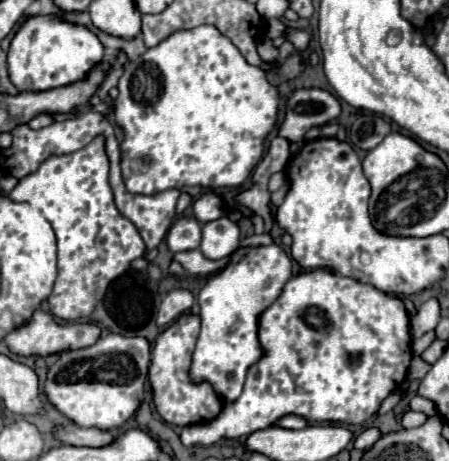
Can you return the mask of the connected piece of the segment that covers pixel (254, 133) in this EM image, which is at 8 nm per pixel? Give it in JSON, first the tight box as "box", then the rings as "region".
{"box":[115,25,279,195],"region":[[[201,25],[187,31],[177,31],[157,47],[147,49],[141,57],[125,67],[123,77],[119,79],[119,97],[115,99],[115,123],[123,131],[121,141],[121,175],[129,193],[135,195],[155,195],[167,189],[181,189],[181,187],[207,187],[207,189],[221,189],[221,187],[239,187],[247,181],[253,173],[257,163],[263,159],[265,153],[265,139],[273,131],[279,115],[279,91],[267,81],[265,71],[261,67],[253,67],[245,61],[241,51],[221,35],[213,25]]]}

